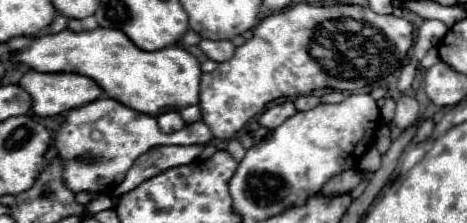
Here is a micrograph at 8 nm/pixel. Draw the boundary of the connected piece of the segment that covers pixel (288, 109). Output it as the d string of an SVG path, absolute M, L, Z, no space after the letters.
M286 100L286 102L282 102L282 104L276 104L276 106L268 108L268 110L258 118L258 124L264 126L264 128L274 130L274 128L278 128L284 120L288 120L288 118L294 116L294 114L296 114L294 104L292 104L290 100Z

